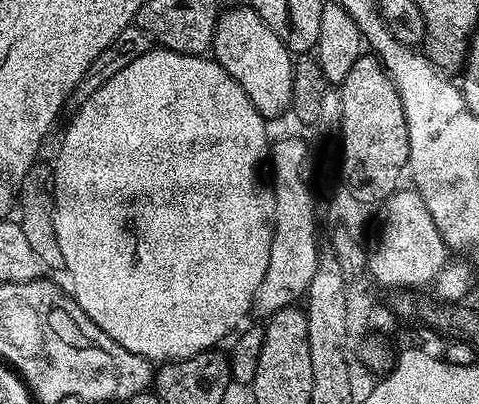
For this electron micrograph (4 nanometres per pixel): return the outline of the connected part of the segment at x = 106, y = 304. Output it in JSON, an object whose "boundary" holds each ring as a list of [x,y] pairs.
{"boundary":[[[151,48],[139,59],[133,60],[132,64],[93,92],[73,113],[74,119],[62,138],[62,147],[58,150],[58,159],[52,162],[52,169],[56,240],[60,240],[60,253],[64,256],[65,273],[70,274],[69,289],[75,301],[112,341],[154,364],[213,351],[219,345],[217,342],[224,341],[226,337],[229,339],[243,325],[241,322],[245,320],[246,313],[251,313],[260,280],[264,280],[264,272],[268,272],[268,256],[272,252],[274,235],[274,191],[271,183],[262,179],[266,165],[261,156],[268,143],[265,136],[267,119],[256,112],[252,100],[244,96],[244,88],[240,88],[240,84],[236,84],[236,80],[232,80],[232,76],[228,76],[228,72],[224,72],[213,57],[177,54],[161,48]]]}

